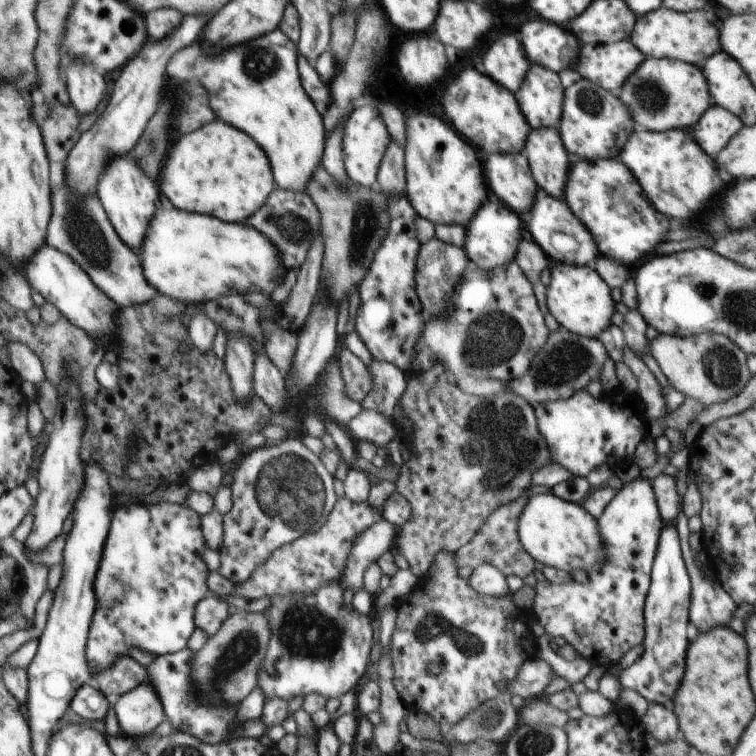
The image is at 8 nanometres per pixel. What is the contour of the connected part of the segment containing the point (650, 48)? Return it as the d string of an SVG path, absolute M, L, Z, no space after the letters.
M660 7L648 14L637 17L636 26L630 39L646 57L657 59L678 59L698 64L721 50L719 18L710 14L710 8L690 12L676 12Z

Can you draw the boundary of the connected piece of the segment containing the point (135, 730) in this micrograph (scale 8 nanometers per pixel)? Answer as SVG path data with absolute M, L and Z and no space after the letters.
M147 682L122 695L114 703L114 710L120 733L136 739L140 736L154 735L156 728L167 717L161 697Z

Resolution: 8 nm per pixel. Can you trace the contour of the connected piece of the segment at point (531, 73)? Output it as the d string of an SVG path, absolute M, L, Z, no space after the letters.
M540 65L530 66L514 96L532 129L558 128L564 87L557 72Z

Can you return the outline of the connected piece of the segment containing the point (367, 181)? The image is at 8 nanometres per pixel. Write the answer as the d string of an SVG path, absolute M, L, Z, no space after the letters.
M365 105L355 108L344 126L344 134L342 134L342 152L344 152L344 166L348 178L354 184L361 186L377 187L378 170L380 170L380 162L384 158L384 152L390 144L390 134L384 120L380 118L378 108L372 105Z

